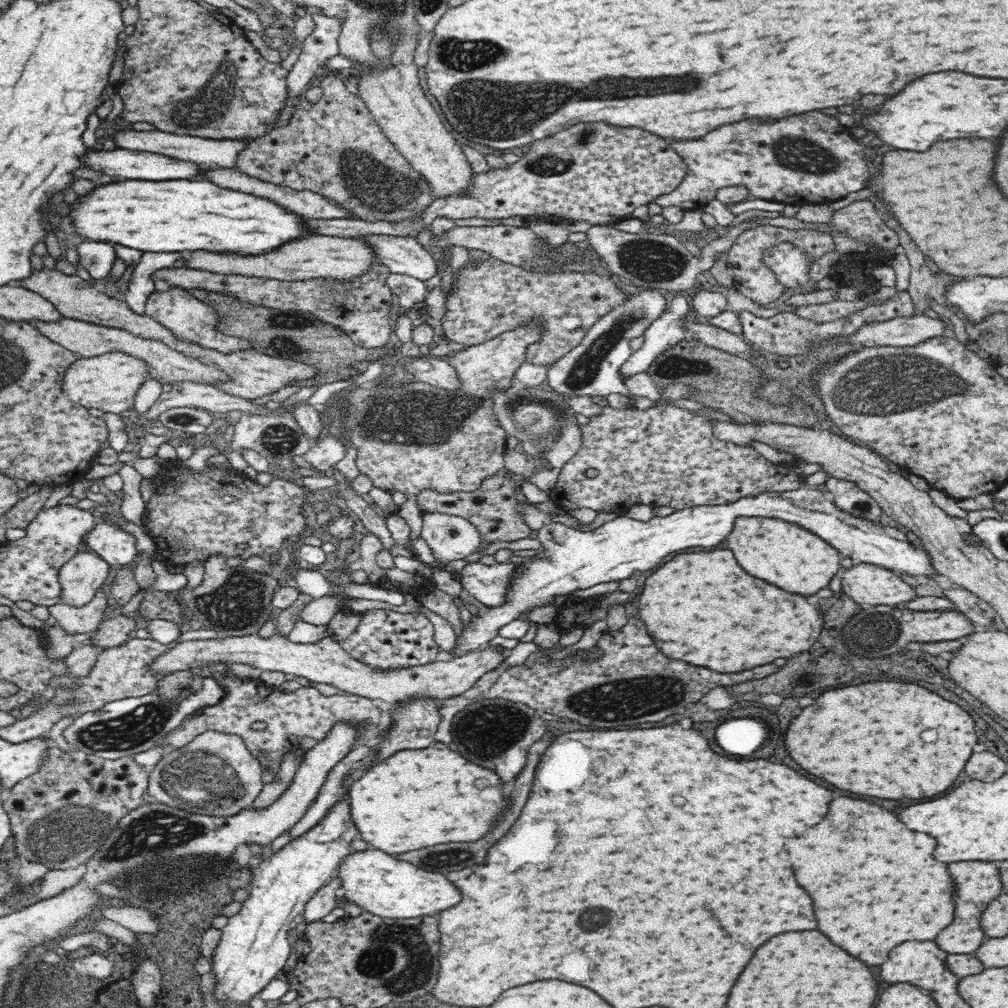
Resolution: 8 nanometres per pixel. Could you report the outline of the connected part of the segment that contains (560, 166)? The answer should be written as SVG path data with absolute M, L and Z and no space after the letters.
M604 122L574 124L562 132L535 140L528 152L506 168L474 173L465 195L434 200L416 219L400 223L366 223L362 220L306 219L312 235L360 238L368 234L416 238L438 217L457 219L507 219L519 216L559 216L591 225L610 225L629 218L638 206L648 205L657 196L670 194L687 175L685 160L670 144L642 128L616 128Z

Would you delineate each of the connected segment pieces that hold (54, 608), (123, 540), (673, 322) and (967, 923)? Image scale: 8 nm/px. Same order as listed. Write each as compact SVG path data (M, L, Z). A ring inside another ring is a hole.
M98 588L94 598L76 608L75 606L63 605L56 603L49 606L49 613L54 616L66 632L70 634L86 634L99 627L104 620L104 610L108 602L108 592Z
M97 521L95 527L82 537L80 550L95 552L98 556L101 556L102 560L112 566L126 566L137 558L135 542L136 539L120 527L108 521Z
M681 293L674 297L670 308L645 330L642 348L633 352L620 367L623 380L626 376L648 372L657 356L686 339L685 322L690 309L688 299Z
M960 862L960 864L950 864L950 872L952 872L952 880L954 880L954 888L956 888L956 896L954 896L954 904L956 904L956 918L954 922L944 928L944 932L940 932L940 936L936 936L936 942L940 944L940 948L948 954L970 954L974 950L978 950L978 946L984 942L984 932L980 928L980 916L986 910L986 906L1002 893L1002 882L1000 882L1000 872L994 866L994 862Z

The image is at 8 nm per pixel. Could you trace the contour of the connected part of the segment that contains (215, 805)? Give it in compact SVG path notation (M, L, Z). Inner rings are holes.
M214 731L199 734L184 749L164 754L158 764L149 769L148 794L156 800L155 802L188 812L196 812L196 814L206 814L206 816L234 816L234 814L238 814L244 808L251 806L264 786L262 784L262 765L248 751L244 741L241 736L236 734Z

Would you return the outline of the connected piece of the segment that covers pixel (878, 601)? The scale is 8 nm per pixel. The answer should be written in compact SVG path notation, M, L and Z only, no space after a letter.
M854 564L841 577L843 591L858 604L895 606L917 597L914 587L896 572L875 564Z

